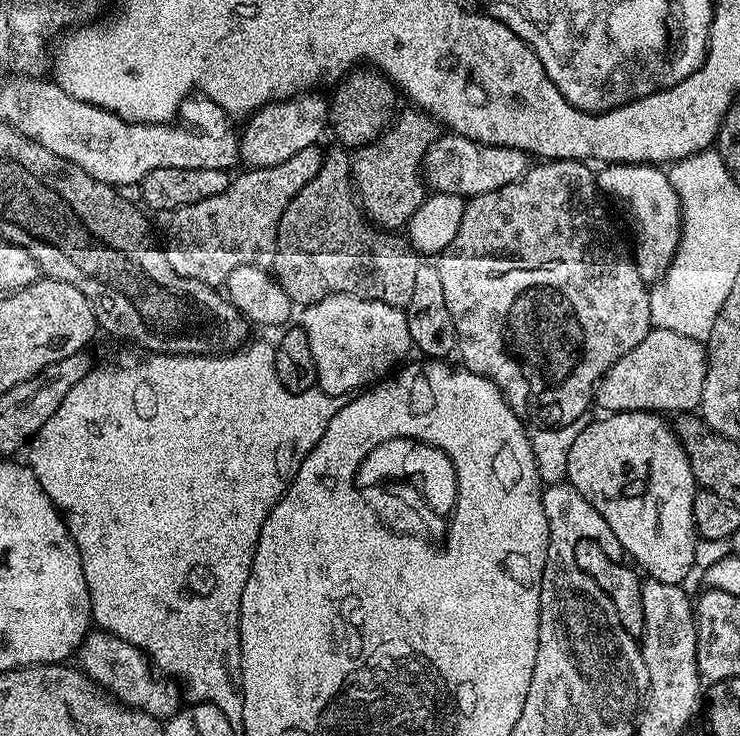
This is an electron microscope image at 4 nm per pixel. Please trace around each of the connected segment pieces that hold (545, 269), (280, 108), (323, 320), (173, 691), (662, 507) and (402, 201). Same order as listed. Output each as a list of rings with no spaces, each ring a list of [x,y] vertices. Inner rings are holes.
[[[544,160],[536,162],[528,169],[521,180],[510,182],[498,190],[490,190],[490,194],[478,194],[471,197],[464,205],[462,222],[458,226],[458,234],[444,252],[439,253],[436,269],[442,274],[442,290],[446,297],[446,306],[450,309],[450,318],[454,318],[456,346],[461,356],[463,367],[471,372],[490,378],[500,388],[506,402],[516,411],[516,415],[525,422],[546,428],[561,428],[567,424],[575,424],[585,419],[584,411],[594,404],[594,389],[606,370],[622,358],[622,354],[630,354],[642,338],[653,329],[650,318],[649,285],[638,274],[638,266],[633,253],[620,241],[616,232],[608,229],[604,221],[604,208],[600,205],[602,193],[598,187],[598,176],[591,172],[589,165],[582,160]]]
[[[301,94],[288,100],[276,100],[251,113],[244,132],[242,128],[239,133],[240,160],[246,162],[248,168],[269,168],[286,162],[286,158],[298,154],[298,150],[306,150],[306,146],[319,145],[320,135],[328,128],[329,101],[316,95]]]
[[[337,292],[321,297],[305,310],[302,320],[321,392],[341,398],[359,393],[387,377],[410,352],[412,339],[405,309]]]
[[[89,631],[87,638],[79,646],[78,664],[85,676],[96,681],[107,695],[127,707],[157,718],[174,716],[182,707],[182,692],[177,681],[172,678],[157,678],[148,657],[139,648],[109,632]]]
[[[651,410],[647,412],[613,412],[603,417],[605,420],[596,420],[593,424],[585,423],[581,427],[578,438],[574,438],[574,446],[570,446],[570,462],[566,462],[566,470],[568,471],[567,483],[574,486],[574,490],[578,490],[578,494],[582,494],[582,498],[586,498],[586,502],[590,502],[590,506],[594,506],[594,510],[598,510],[598,514],[602,514],[602,518],[606,518],[610,530],[614,530],[618,542],[622,542],[625,553],[630,557],[631,563],[645,577],[657,580],[658,582],[670,582],[671,584],[683,585],[684,579],[692,572],[692,563],[696,560],[696,544],[698,545],[698,537],[696,527],[692,518],[692,503],[694,502],[694,494],[698,491],[698,485],[691,472],[690,462],[687,460],[686,450],[680,444],[679,438],[676,436],[673,425],[667,424],[663,415],[657,414]]]
[[[401,111],[378,139],[363,144],[350,156],[352,183],[365,217],[373,224],[389,230],[403,229],[414,210],[422,206],[426,195],[426,181],[422,171],[424,152],[438,135],[437,121],[426,112],[411,111]]]

